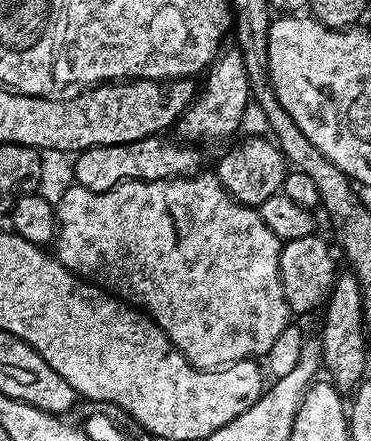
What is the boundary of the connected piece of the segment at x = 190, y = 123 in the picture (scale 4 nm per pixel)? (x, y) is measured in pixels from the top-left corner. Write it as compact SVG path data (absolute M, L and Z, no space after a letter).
M225 48L220 56L208 66L206 76L203 78L205 79L204 85L202 81L202 88L192 98L180 118L176 120L174 133L181 142L224 141L239 131L248 105L250 109L248 80L246 79L246 67L242 63L242 55L239 49L228 48Z

